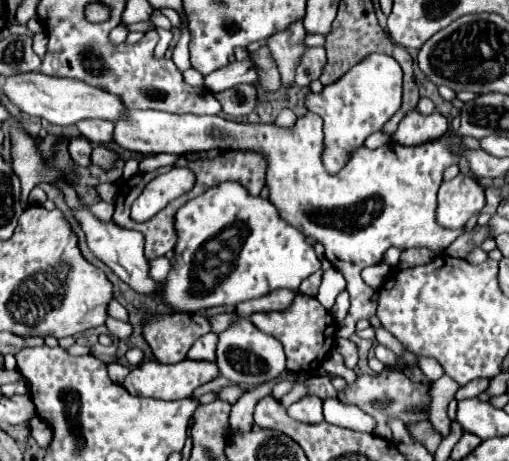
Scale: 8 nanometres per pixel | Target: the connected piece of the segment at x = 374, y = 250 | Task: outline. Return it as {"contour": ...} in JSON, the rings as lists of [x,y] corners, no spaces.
{"contour":[[[126,111],[124,119],[118,119],[114,123],[114,141],[128,151],[138,151],[144,155],[150,153],[196,153],[204,149],[254,149],[264,151],[268,157],[268,175],[266,185],[270,189],[270,199],[280,207],[280,213],[284,219],[290,219],[294,227],[300,227],[304,235],[320,241],[326,249],[328,261],[344,275],[346,289],[350,293],[350,309],[348,315],[336,325],[336,337],[350,337],[354,333],[354,325],[358,319],[368,319],[372,315],[372,295],[364,291],[368,287],[360,271],[364,267],[370,267],[372,263],[380,263],[382,255],[388,247],[398,249],[410,249],[410,247],[426,247],[434,253],[446,249],[456,237],[462,235],[462,231],[448,231],[440,227],[434,219],[436,211],[436,191],[440,187],[442,175],[448,165],[458,163],[456,155],[448,151],[448,143],[462,143],[460,137],[446,137],[436,139],[432,143],[424,143],[418,147],[404,147],[396,143],[388,143],[380,149],[366,149],[358,147],[352,151],[348,163],[344,165],[344,171],[330,175],[322,165],[322,119],[316,113],[306,113],[300,117],[292,131],[282,131],[276,125],[246,125],[246,123],[232,123],[222,117],[200,117],[200,115],[174,115],[174,113],[160,113],[160,111]]]}

